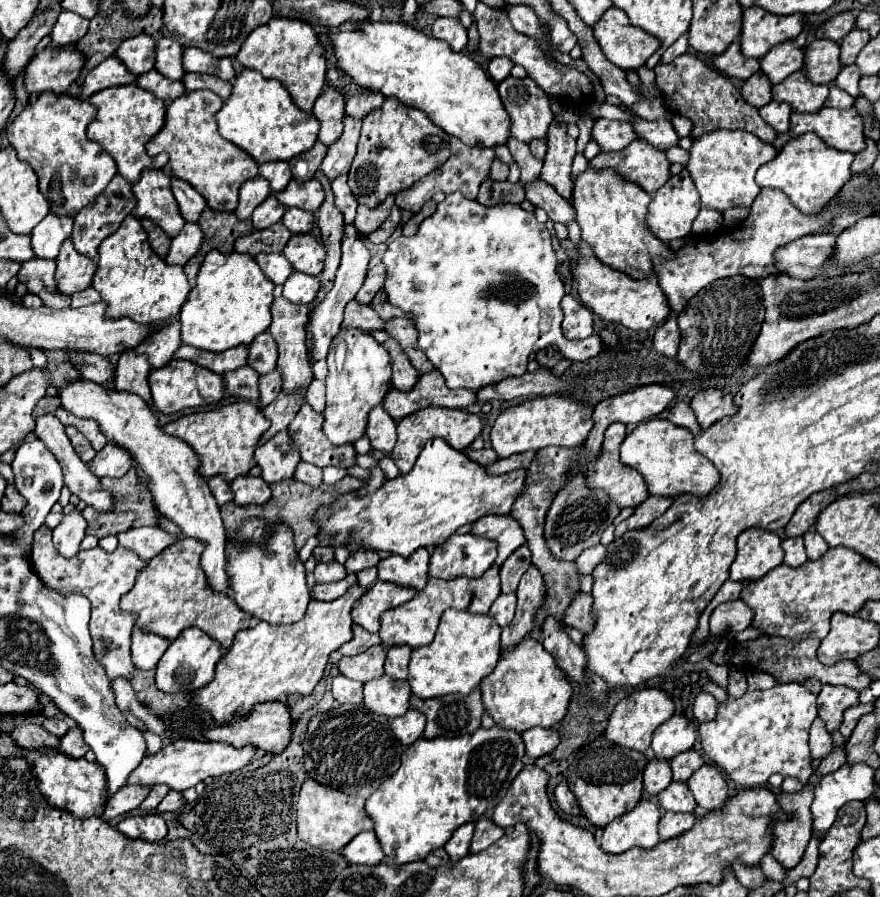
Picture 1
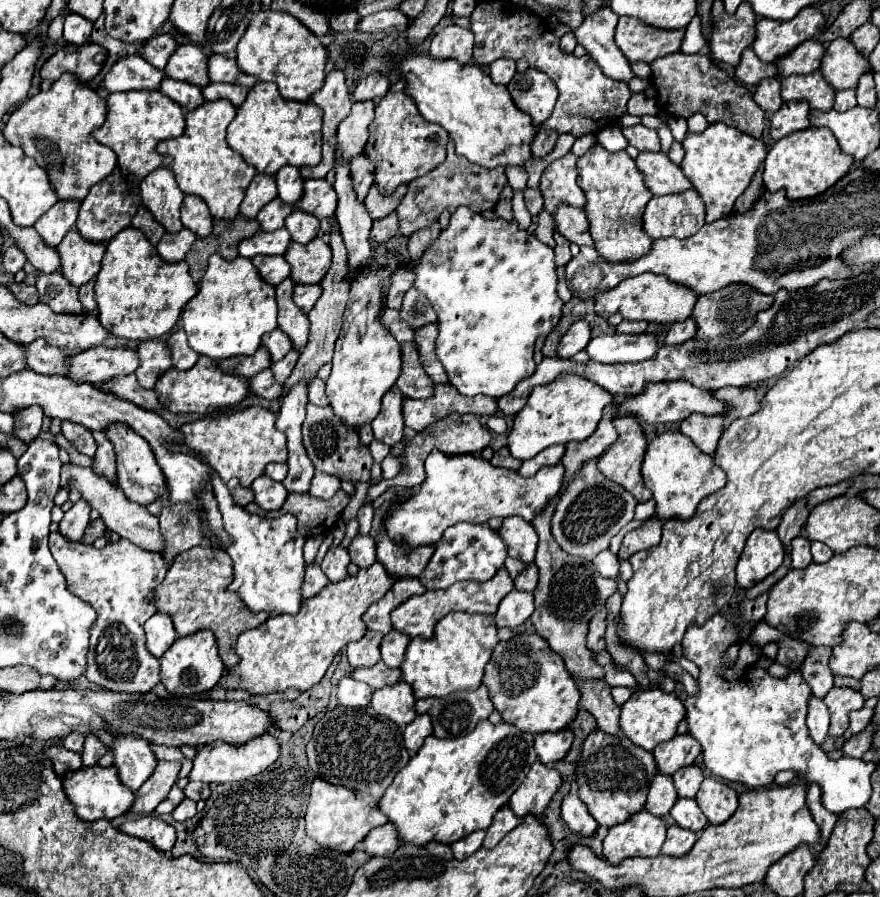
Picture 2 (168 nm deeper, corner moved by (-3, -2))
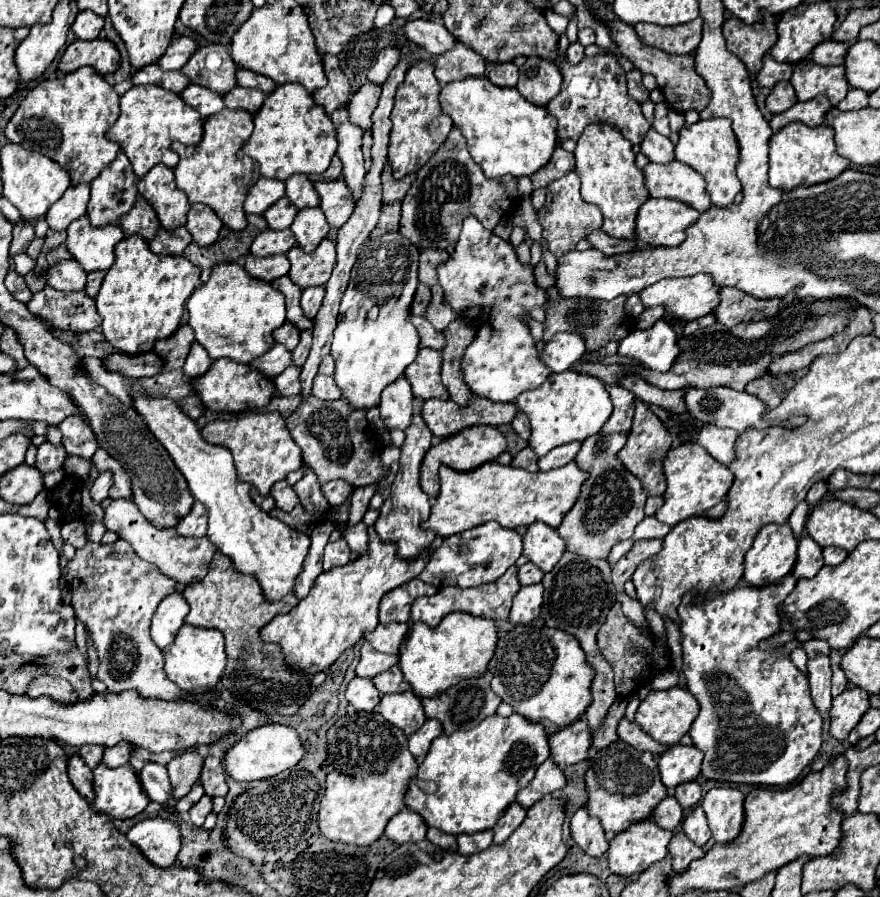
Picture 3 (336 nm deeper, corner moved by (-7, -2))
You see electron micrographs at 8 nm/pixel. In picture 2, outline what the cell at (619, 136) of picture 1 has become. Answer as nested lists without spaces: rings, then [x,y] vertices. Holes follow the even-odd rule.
[[[642,124],[630,126],[630,128],[622,128],[624,138],[628,140],[630,146],[634,146],[636,150],[652,150],[652,152],[660,152],[660,140],[656,130],[650,130]]]

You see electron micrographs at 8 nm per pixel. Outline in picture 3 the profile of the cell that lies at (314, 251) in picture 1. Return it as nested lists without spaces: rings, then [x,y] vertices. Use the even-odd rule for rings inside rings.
[[[324,238],[318,248],[306,254],[302,248],[294,246],[286,258],[290,260],[290,280],[294,280],[300,288],[322,286],[328,282],[332,268],[336,264],[336,244],[330,238]]]

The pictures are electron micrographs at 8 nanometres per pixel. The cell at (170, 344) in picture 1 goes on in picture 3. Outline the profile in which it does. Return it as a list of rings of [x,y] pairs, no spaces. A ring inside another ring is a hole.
[[[194,342],[184,364],[184,374],[188,378],[200,378],[208,372],[210,366],[212,366],[212,358],[208,356],[208,352],[204,352],[204,348],[200,348],[200,344]]]

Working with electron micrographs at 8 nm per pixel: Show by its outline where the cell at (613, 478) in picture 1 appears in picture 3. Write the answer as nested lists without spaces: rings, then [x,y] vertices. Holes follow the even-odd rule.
[[[636,400],[636,414],[634,414],[634,422],[632,422],[632,432],[624,444],[624,448],[618,452],[620,460],[624,462],[624,466],[640,478],[640,482],[644,484],[648,496],[662,496],[664,494],[664,474],[662,474],[662,462],[664,456],[668,454],[672,446],[672,438],[664,426],[664,422],[648,408],[648,404],[644,404],[642,400]]]

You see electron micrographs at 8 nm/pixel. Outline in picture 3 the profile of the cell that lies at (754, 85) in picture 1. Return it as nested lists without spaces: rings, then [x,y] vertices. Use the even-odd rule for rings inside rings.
[[[780,82],[780,84],[776,84],[776,88],[772,88],[770,96],[766,98],[766,108],[772,114],[780,114],[780,112],[792,108],[796,102],[798,102],[798,98],[796,98],[796,92],[794,92],[792,84],[790,82]]]

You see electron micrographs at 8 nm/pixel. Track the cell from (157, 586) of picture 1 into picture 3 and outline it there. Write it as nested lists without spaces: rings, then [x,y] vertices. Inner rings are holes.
[[[216,554],[208,574],[200,582],[192,582],[182,590],[186,602],[190,604],[186,624],[200,628],[218,628],[224,634],[228,662],[220,684],[232,698],[246,702],[250,704],[250,708],[264,714],[294,716],[312,694],[312,678],[290,668],[280,644],[262,642],[260,628],[266,626],[274,616],[290,612],[298,604],[298,598],[292,592],[292,596],[286,596],[284,600],[280,600],[280,604],[272,604],[270,600],[264,600],[260,584],[256,584],[254,576],[244,576],[242,572],[236,572],[236,568],[226,566],[226,562],[226,556]]]

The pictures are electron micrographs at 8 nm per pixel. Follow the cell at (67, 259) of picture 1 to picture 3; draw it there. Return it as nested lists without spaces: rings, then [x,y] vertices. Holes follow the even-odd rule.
[[[86,216],[68,226],[66,246],[86,272],[108,270],[114,260],[114,246],[124,238],[118,224],[108,228],[92,228]]]

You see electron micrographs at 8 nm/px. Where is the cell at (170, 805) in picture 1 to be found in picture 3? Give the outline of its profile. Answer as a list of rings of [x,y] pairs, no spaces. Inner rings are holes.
[[[204,796],[198,804],[194,804],[192,808],[190,808],[190,820],[192,820],[192,824],[196,824],[196,826],[202,826],[204,824],[204,820],[206,820],[206,816],[212,812],[212,798],[210,796]]]

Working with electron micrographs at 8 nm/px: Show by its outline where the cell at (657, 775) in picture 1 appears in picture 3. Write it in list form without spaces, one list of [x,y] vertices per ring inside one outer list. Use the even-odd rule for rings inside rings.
[[[670,794],[668,798],[664,798],[664,800],[656,806],[656,810],[654,810],[654,814],[652,814],[652,820],[654,820],[660,828],[664,828],[664,830],[674,830],[674,828],[680,824],[682,816],[684,816],[684,812],[682,812],[680,804],[678,804],[676,798]]]

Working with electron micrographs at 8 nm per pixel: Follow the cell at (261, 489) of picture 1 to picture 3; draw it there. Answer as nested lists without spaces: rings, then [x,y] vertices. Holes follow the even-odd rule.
[[[286,480],[276,482],[276,484],[272,486],[270,496],[276,500],[276,508],[282,508],[284,512],[290,512],[290,510],[298,504],[298,496],[296,496],[294,488],[292,488]]]

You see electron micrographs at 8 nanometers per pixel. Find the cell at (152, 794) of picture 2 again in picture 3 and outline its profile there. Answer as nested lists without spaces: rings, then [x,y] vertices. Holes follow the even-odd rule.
[[[198,750],[182,752],[168,762],[168,776],[174,788],[176,800],[186,796],[190,788],[198,782],[202,766],[204,766],[204,758],[202,754],[198,754]]]

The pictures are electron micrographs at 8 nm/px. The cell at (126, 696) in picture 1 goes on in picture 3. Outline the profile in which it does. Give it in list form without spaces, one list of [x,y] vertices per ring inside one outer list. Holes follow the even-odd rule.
[[[206,756],[204,768],[202,768],[202,776],[200,782],[206,790],[206,794],[210,798],[216,796],[226,796],[228,794],[228,786],[226,786],[226,772],[222,768],[222,760],[216,756]]]

